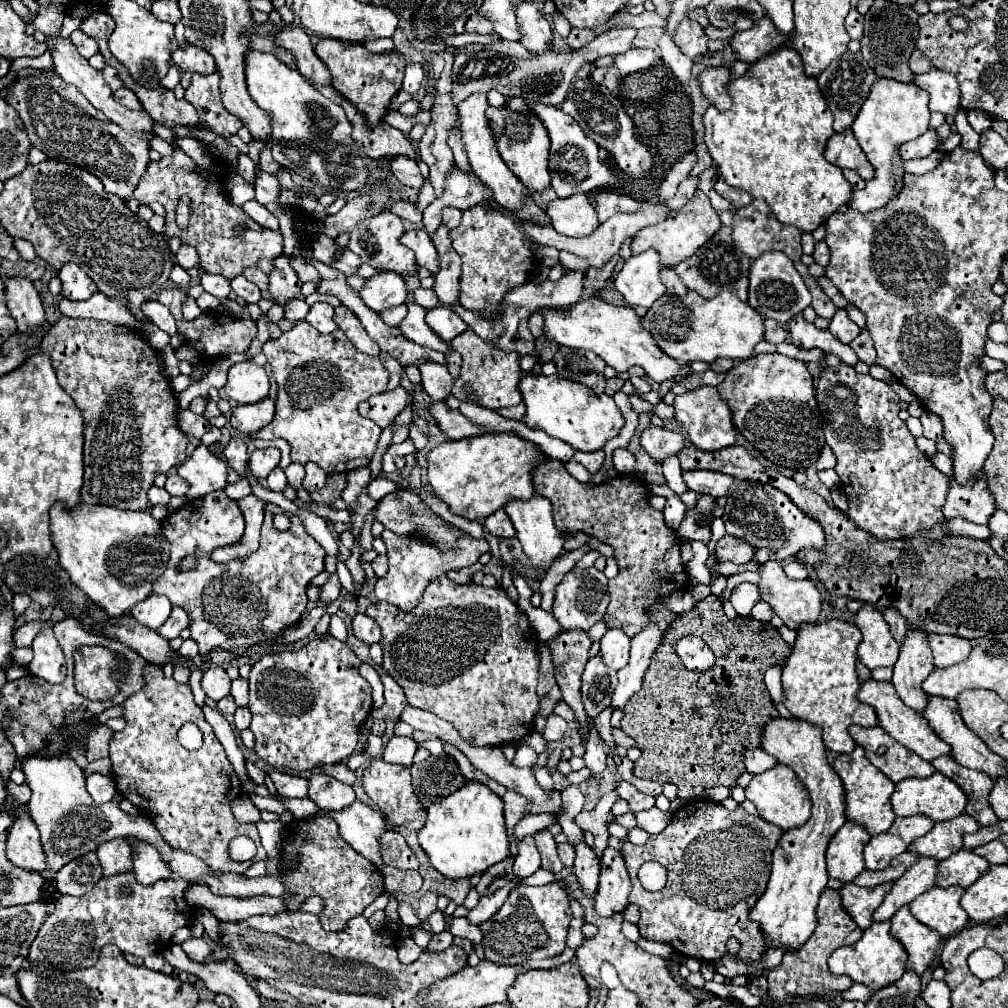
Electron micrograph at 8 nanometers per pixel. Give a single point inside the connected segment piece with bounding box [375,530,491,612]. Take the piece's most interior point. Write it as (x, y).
(413, 563)

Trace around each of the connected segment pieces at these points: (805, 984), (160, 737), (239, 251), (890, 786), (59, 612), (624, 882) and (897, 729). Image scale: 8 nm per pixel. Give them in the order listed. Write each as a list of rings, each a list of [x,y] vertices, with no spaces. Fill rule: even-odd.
[[[825,890],[821,894],[817,906],[817,928],[811,934],[811,938],[801,946],[799,952],[783,956],[783,962],[767,974],[769,998],[773,1002],[783,1002],[785,998],[793,998],[793,996],[823,996],[823,994],[833,994],[851,988],[853,982],[849,978],[831,976],[827,970],[827,960],[833,950],[847,944],[855,944],[863,936],[863,930],[845,914],[845,910],[841,910],[839,900],[841,898],[837,890]]]
[[[151,664],[145,668],[143,680],[143,688],[123,702],[125,728],[115,732],[109,742],[111,770],[119,794],[155,822],[169,846],[195,854],[217,872],[241,874],[253,862],[265,860],[267,854],[259,842],[255,824],[241,824],[231,812],[231,802],[241,794],[241,782],[233,772],[221,742],[215,738],[213,728],[205,722],[201,708],[193,702],[191,688],[167,678],[163,668]],[[185,722],[197,724],[203,732],[203,746],[199,750],[187,752],[177,742],[177,732]],[[241,834],[255,842],[257,854],[253,860],[233,862],[227,852],[229,842]]]
[[[175,148],[173,156],[165,156],[161,162],[151,162],[147,166],[147,172],[143,174],[137,190],[135,190],[135,200],[139,204],[149,204],[149,202],[159,202],[165,206],[167,216],[165,216],[165,232],[169,238],[179,236],[183,244],[189,244],[197,250],[199,254],[199,264],[205,272],[211,274],[221,274],[229,280],[233,276],[241,274],[243,268],[255,266],[259,258],[277,258],[283,254],[283,236],[281,232],[269,232],[267,228],[259,226],[253,222],[239,206],[231,206],[227,202],[227,196],[223,192],[223,176],[229,176],[229,166],[225,162],[217,162],[211,166],[211,170],[199,170],[195,162]],[[181,196],[187,196],[191,200],[191,222],[185,230],[181,230],[175,222],[177,218],[177,202]]]
[[[859,746],[851,754],[839,754],[833,762],[833,770],[839,774],[845,788],[845,816],[847,822],[863,826],[871,836],[887,832],[895,820],[893,808],[889,806],[889,794],[895,790],[895,784],[885,778],[863,754]]]
[[[55,606],[49,622],[37,632],[31,644],[33,660],[29,664],[29,672],[51,684],[65,680],[65,658],[53,632],[53,626],[64,617],[65,613],[61,606]]]
[[[605,848],[601,858],[601,878],[595,894],[595,912],[601,918],[623,912],[629,904],[627,896],[631,890],[631,880],[625,868],[625,860],[615,848]]]
[[[867,680],[861,684],[859,692],[857,692],[857,700],[863,704],[869,704],[875,708],[879,726],[891,734],[899,744],[903,744],[905,748],[913,750],[917,756],[921,756],[923,760],[933,760],[939,756],[949,754],[949,744],[945,744],[941,738],[937,738],[937,734],[931,730],[931,726],[927,724],[927,720],[917,714],[915,710],[909,710],[909,706],[905,706],[895,692],[895,686],[891,682],[877,682],[877,680]]]

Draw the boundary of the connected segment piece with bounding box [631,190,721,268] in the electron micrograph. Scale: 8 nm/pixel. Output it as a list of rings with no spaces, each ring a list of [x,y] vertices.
[[[699,190],[699,192],[693,196],[693,210],[671,214],[665,222],[657,224],[657,226],[649,226],[649,228],[639,230],[639,232],[633,236],[631,248],[635,248],[635,254],[641,254],[643,250],[653,248],[653,250],[659,252],[663,266],[675,268],[679,262],[685,262],[687,258],[691,258],[719,228],[721,228],[721,222],[719,222],[717,212],[713,210],[709,198]]]

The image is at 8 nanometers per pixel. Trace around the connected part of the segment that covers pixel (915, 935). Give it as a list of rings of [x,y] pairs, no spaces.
[[[909,906],[897,910],[897,914],[891,920],[889,932],[901,942],[901,946],[909,956],[907,970],[915,970],[917,974],[923,974],[935,956],[941,936],[935,930],[929,930],[917,918],[913,918]]]

